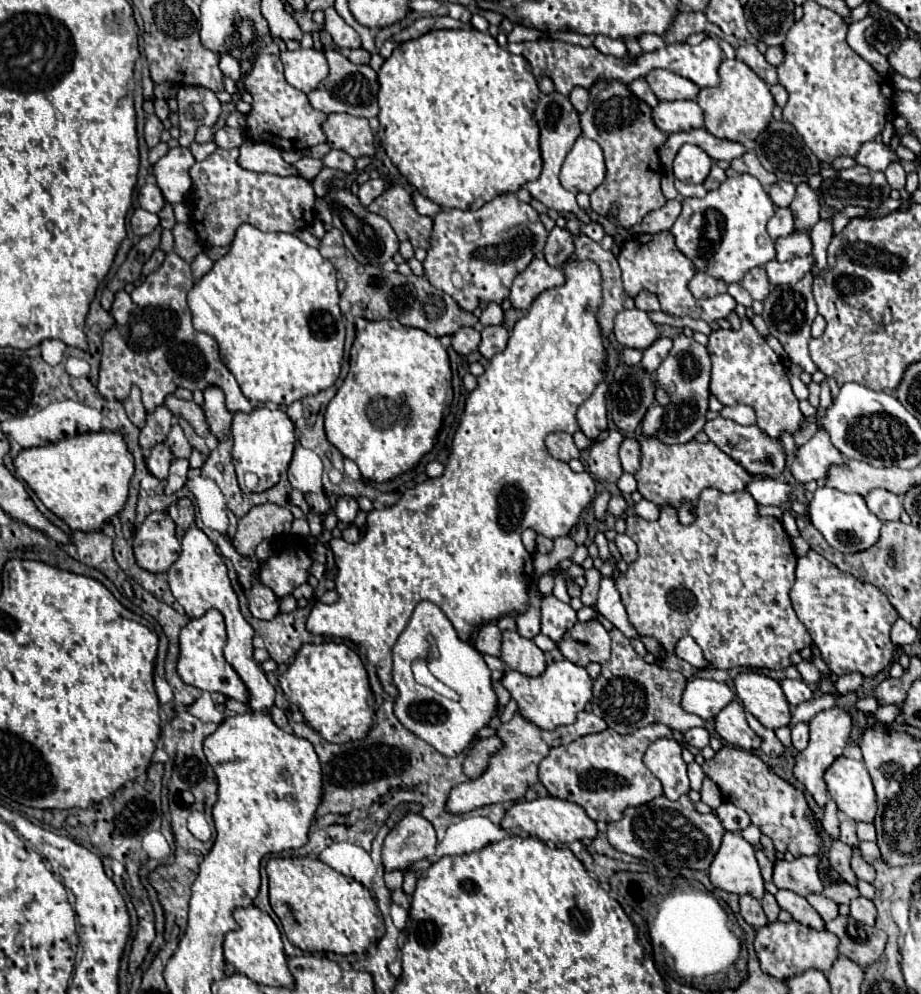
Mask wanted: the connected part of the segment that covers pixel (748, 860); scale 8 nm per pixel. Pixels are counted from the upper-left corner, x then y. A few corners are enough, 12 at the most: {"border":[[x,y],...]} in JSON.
{"border":[[727,831],[709,865],[713,887],[765,895],[753,845]]}

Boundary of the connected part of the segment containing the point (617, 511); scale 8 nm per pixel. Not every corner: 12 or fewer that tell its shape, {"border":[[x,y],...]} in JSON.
{"border":[[621,495],[609,499],[611,515],[621,517],[627,503]]}

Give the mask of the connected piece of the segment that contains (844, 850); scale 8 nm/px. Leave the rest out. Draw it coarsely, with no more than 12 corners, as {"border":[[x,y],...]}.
{"border":[[843,841],[829,847],[829,869],[849,885],[857,883],[851,871],[853,847]]}

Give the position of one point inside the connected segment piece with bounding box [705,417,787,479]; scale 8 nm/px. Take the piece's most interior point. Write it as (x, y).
(762, 456)

